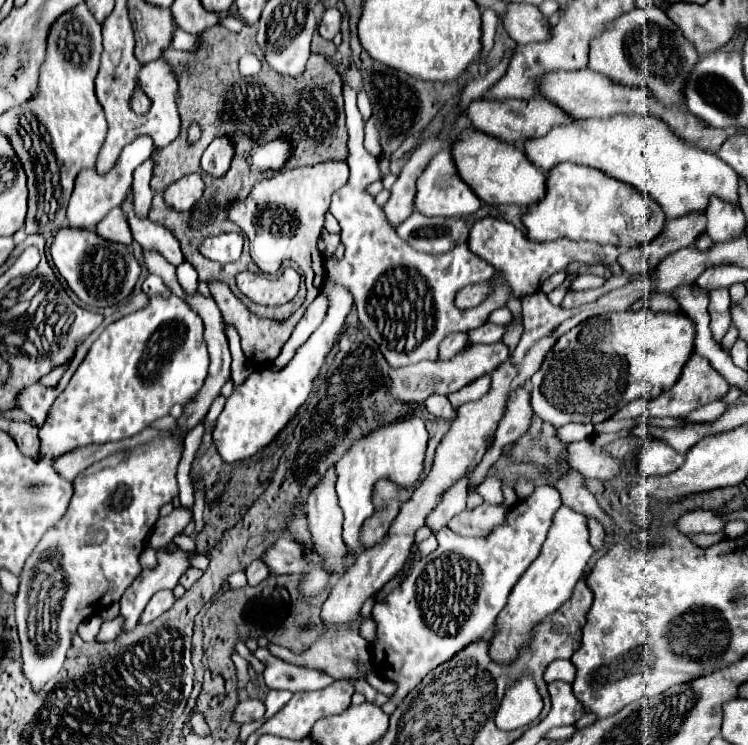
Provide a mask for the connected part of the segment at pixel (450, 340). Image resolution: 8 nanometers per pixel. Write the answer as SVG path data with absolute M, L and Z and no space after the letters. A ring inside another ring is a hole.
M450 334L440 344L440 360L450 360L452 356L456 356L468 346L470 346L470 340L466 334Z

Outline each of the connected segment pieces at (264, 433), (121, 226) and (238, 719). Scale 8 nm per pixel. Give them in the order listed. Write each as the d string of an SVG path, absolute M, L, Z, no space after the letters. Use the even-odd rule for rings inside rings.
M326 282L322 294L328 300L328 312L324 322L312 332L312 336L306 340L302 348L298 348L292 362L286 366L286 370L280 372L252 372L250 378L234 388L232 396L226 402L226 408L220 414L220 422L216 426L216 452L220 454L222 462L234 464L248 460L256 454L260 454L268 444L272 444L280 432L290 424L290 420L296 416L298 408L308 400L312 392L314 380L320 376L320 368L334 348L336 340L340 338L344 330L346 316L352 310L352 294L340 286Z
M114 208L112 212L108 212L108 216L96 226L96 232L98 232L98 236L102 236L106 240L112 240L112 242L118 242L124 246L132 246L132 242L134 242L126 216L120 208Z
M244 698L234 706L232 720L236 724L246 724L246 722L254 722L254 720L262 720L266 708L264 702L260 700L252 700L252 698Z

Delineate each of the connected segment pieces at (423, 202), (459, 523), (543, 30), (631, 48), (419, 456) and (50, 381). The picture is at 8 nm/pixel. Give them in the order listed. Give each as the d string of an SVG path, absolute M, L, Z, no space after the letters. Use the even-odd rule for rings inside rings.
M450 148L438 152L430 160L426 170L418 178L416 188L418 188L416 202L414 202L416 210L426 214L426 216L456 216L456 218L464 218L468 214L474 214L480 208L480 204L482 204L480 198L472 192L472 188L468 184L464 184L464 180L458 176Z
M482 502L480 506L472 510L464 510L458 516L454 516L448 526L458 536L488 536L492 528L498 528L500 524L504 524L506 512L508 512L506 506L494 506L494 504Z
M508 4L508 12L502 18L510 38L518 44L544 42L552 36L552 26L548 18L532 4Z
M634 8L624 16L612 20L600 36L592 38L590 64L594 72L608 76L610 80L626 86L648 86L666 106L680 106L680 90L698 62L696 48L684 38L680 28L672 24L662 8Z
M414 414L400 422L382 426L380 430L372 432L370 436L358 440L348 450L348 454L344 454L342 460L336 464L336 474L338 474L336 494L340 500L340 508L344 512L342 540L352 550L354 560L356 560L356 556L360 556L360 552L364 552L364 544L360 540L362 524L376 512L376 506L372 502L376 482L386 478L386 480L392 480L394 484L398 484L400 488L414 486L424 468L426 442L428 442L428 432L424 428L424 420L418 414Z
M70 360L66 362L66 364L62 364L62 366L58 366L58 368L54 368L48 376L44 376L42 380L40 380L40 384L44 384L44 386L56 386L58 384L58 380L62 378L62 374L66 372L66 368L68 368L68 364L70 364Z

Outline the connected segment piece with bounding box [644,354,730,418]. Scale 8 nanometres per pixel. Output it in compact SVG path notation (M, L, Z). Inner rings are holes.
M692 354L690 362L684 366L684 372L682 372L680 380L668 392L662 392L658 398L650 398L650 400L644 402L644 414L648 414L650 418L686 416L688 412L692 412L700 404L722 400L728 394L728 390L730 390L730 386L724 380L724 376L718 370L714 370L706 358L702 358L698 354Z

